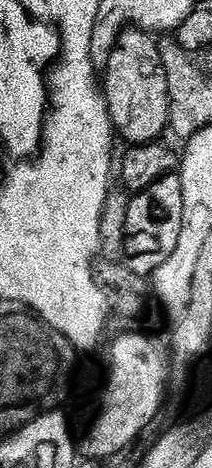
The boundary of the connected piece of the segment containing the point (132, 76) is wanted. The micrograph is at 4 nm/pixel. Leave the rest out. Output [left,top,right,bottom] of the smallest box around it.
[104,27,170,145]

